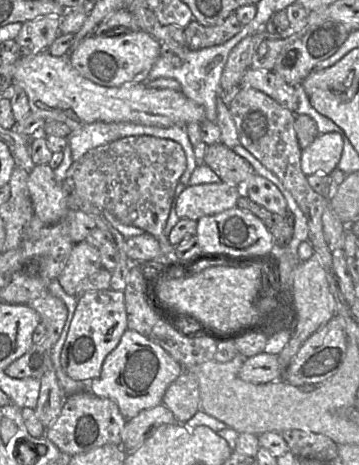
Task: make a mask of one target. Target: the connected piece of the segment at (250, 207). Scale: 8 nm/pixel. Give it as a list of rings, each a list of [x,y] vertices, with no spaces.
[[[240,196],[236,207],[250,212],[265,224],[274,238],[275,250],[284,249],[291,241],[295,223],[292,212],[287,211],[283,214],[272,213],[250,200],[247,196]]]

